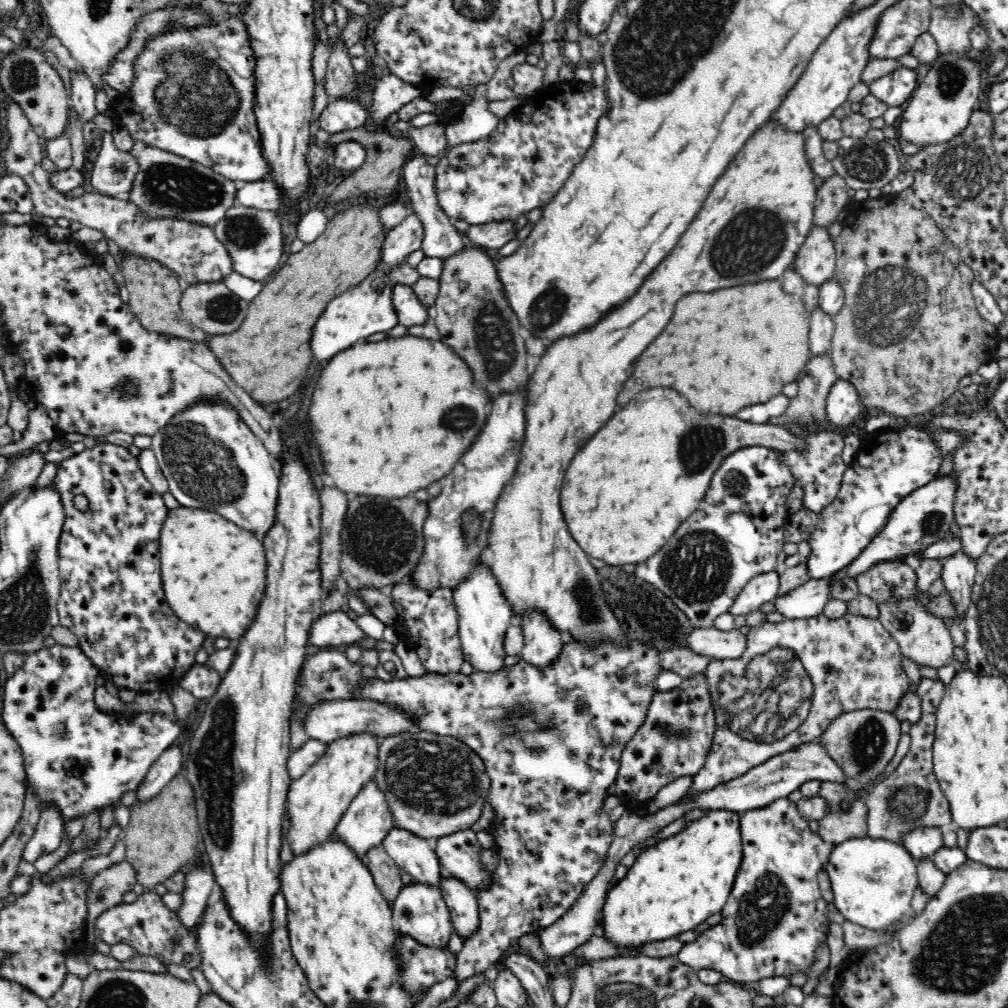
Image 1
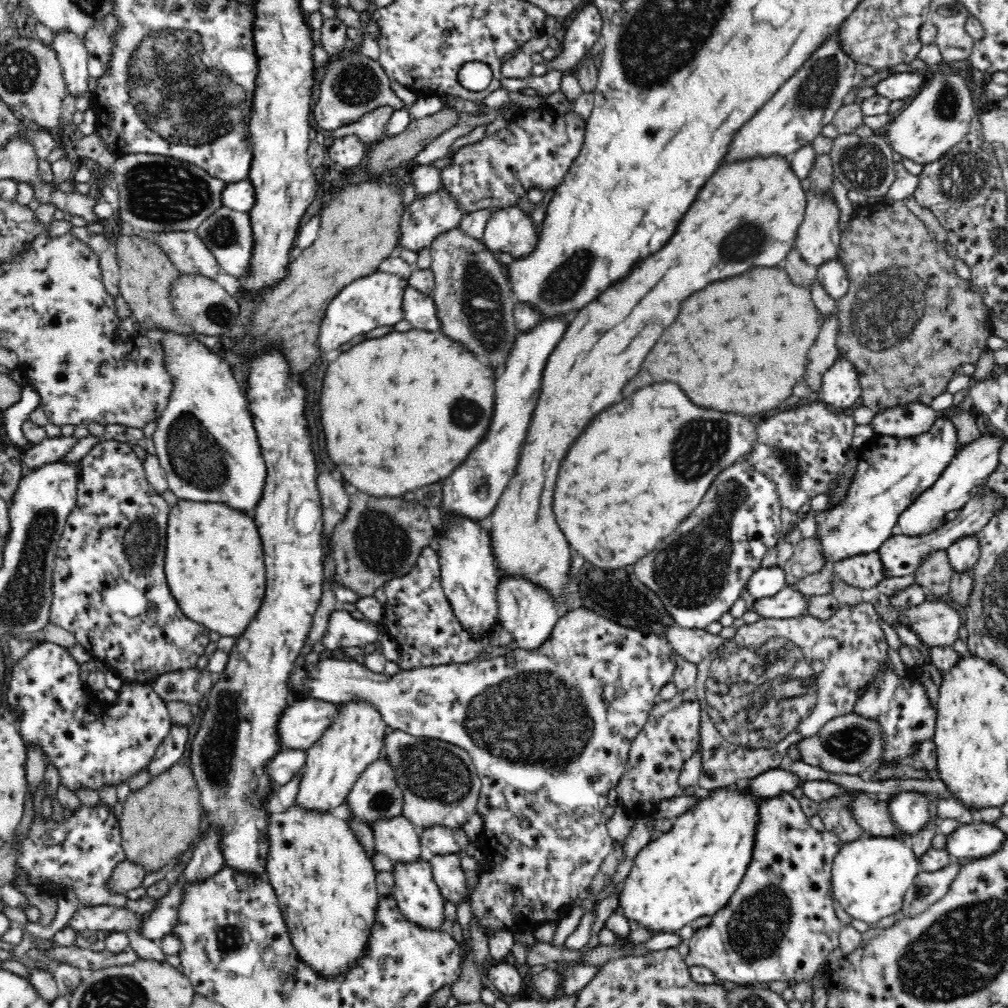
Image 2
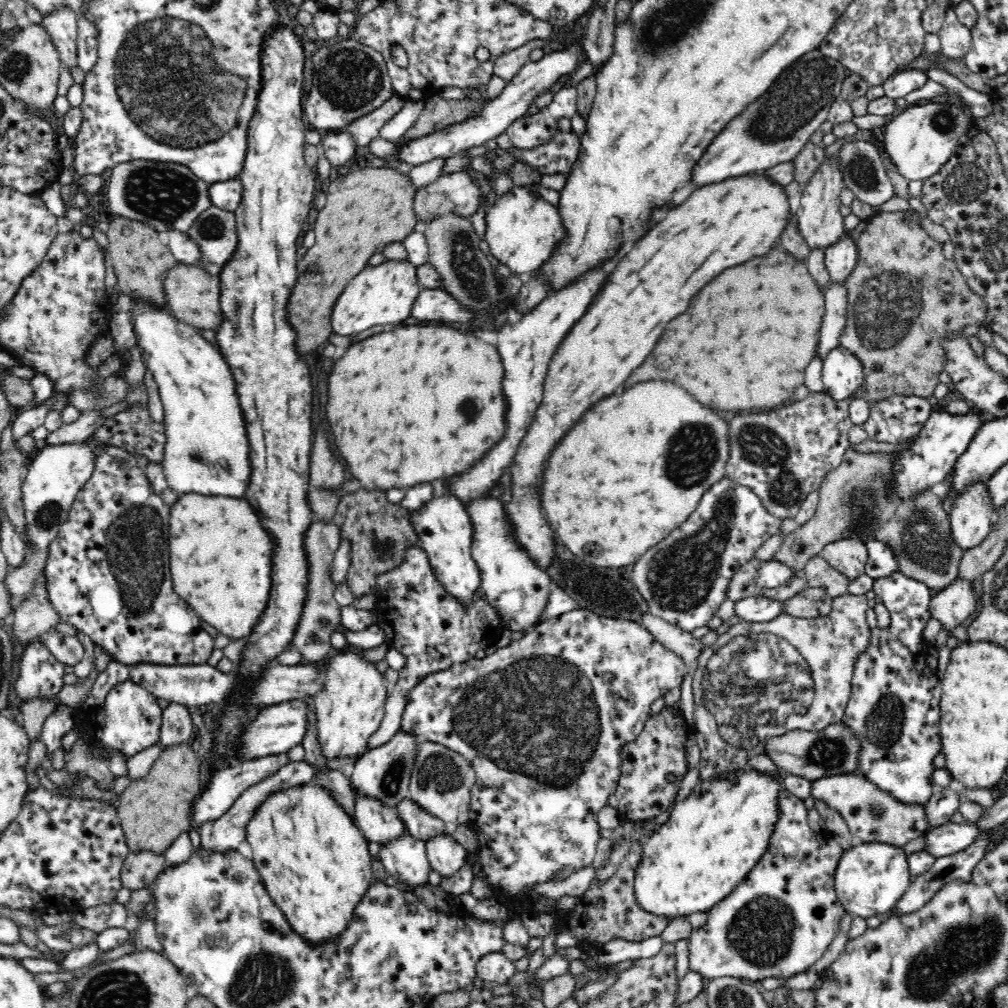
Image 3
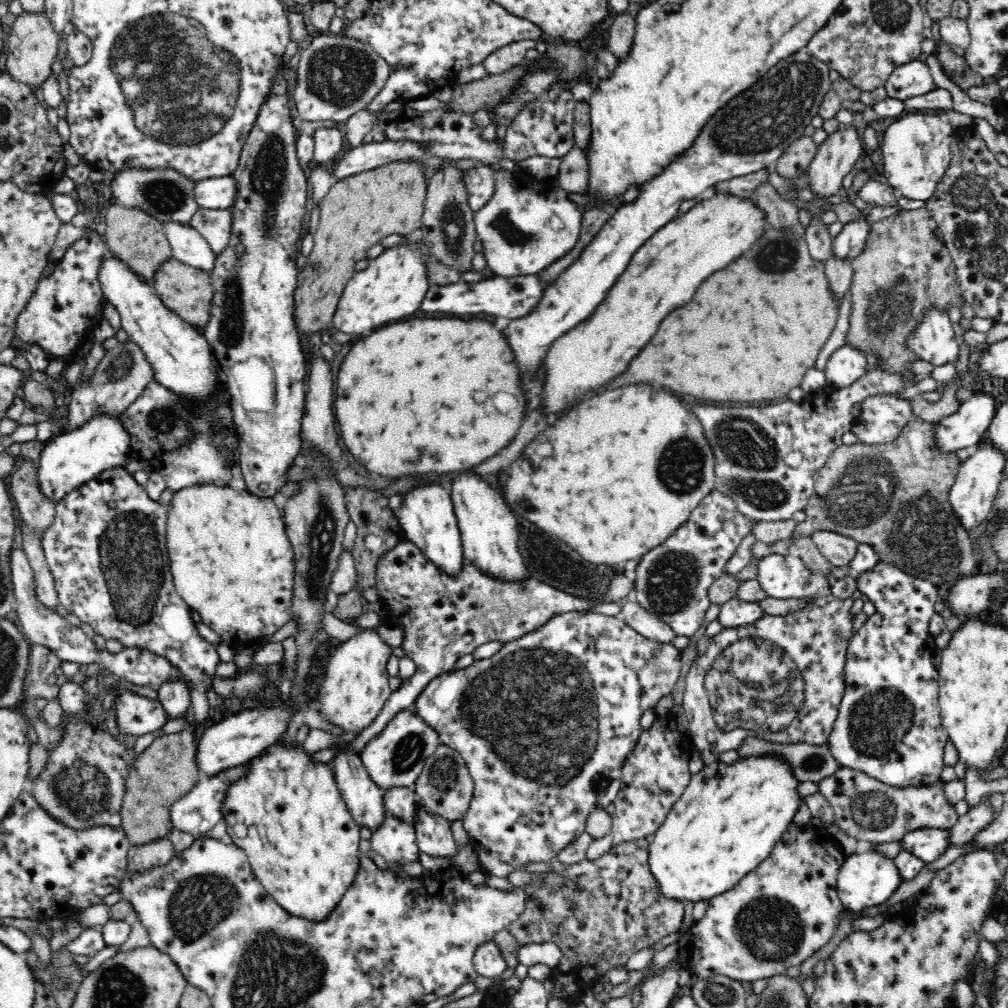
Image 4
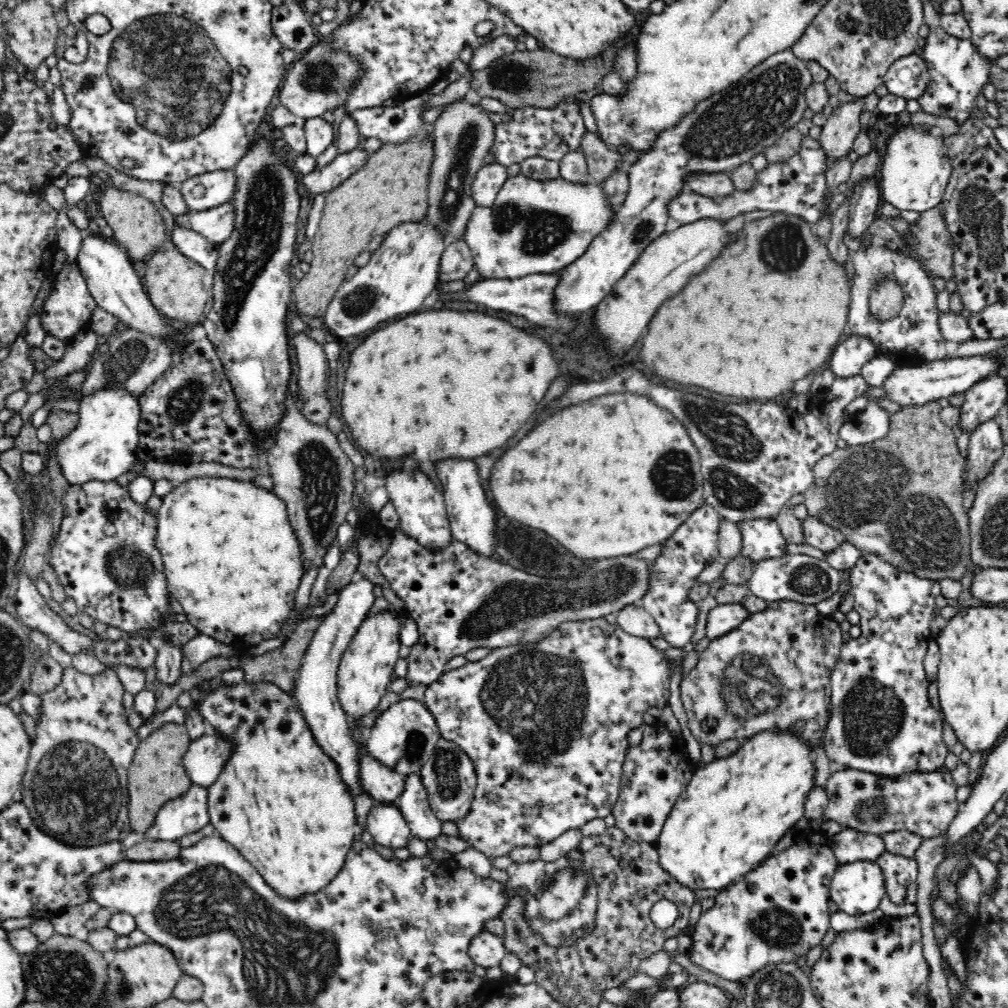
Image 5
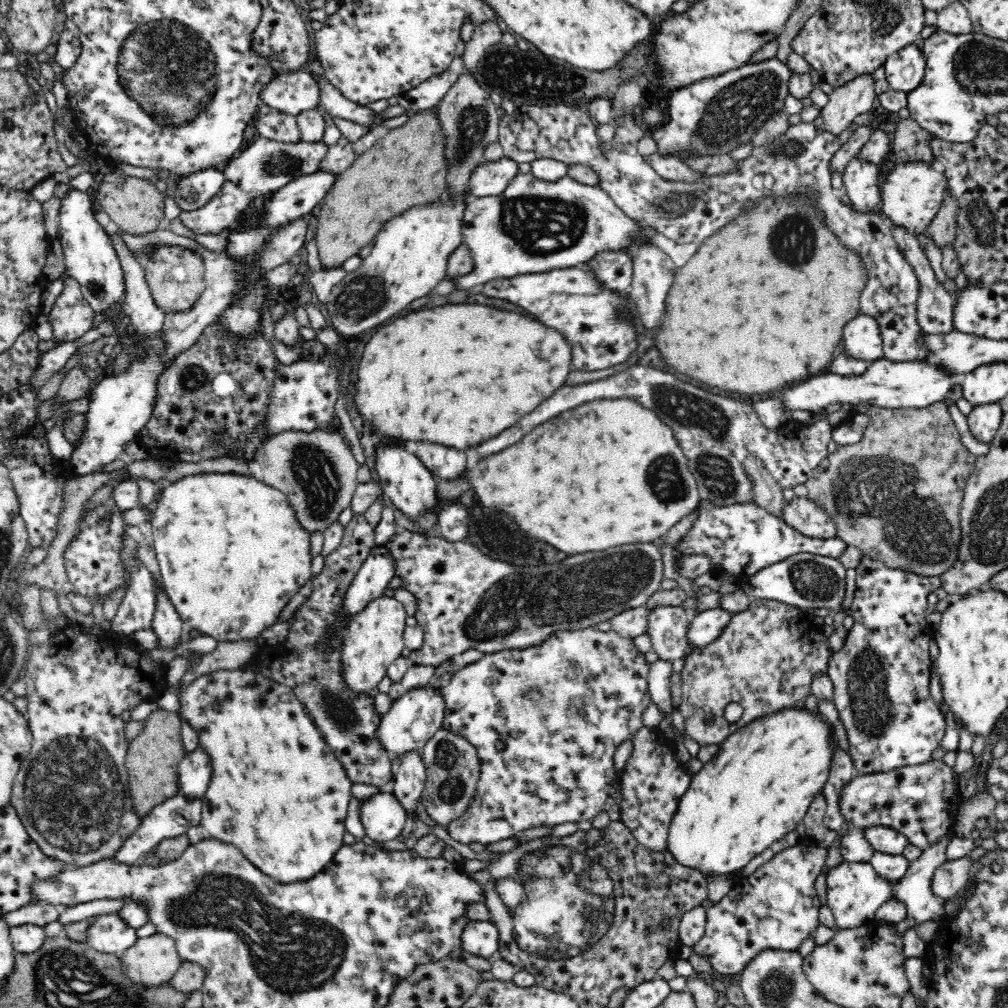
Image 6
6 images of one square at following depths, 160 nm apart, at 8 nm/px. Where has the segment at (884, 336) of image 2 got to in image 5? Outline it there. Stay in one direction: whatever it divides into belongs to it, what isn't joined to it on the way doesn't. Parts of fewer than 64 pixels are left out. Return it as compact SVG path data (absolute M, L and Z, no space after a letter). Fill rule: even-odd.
M938 206L921 214L916 226L911 228L914 235L914 250L924 260L921 267L929 274L930 278L952 278L953 247L951 232L948 230L944 219L944 207ZM896 281L879 282L870 293L870 311L878 319L887 320L896 317L903 303L902 289Z

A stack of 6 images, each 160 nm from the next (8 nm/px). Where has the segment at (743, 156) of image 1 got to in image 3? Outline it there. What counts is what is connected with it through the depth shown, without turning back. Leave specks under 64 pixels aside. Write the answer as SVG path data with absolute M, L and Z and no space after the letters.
M746 175L738 178L724 180L720 184L710 184L706 188L694 190L692 195L682 206L670 210L666 218L634 244L634 248L623 254L604 284L602 292L594 298L594 304L586 310L582 320L572 328L572 332L562 340L558 352L550 362L550 370L546 375L543 386L543 399L538 412L532 419L532 426L524 436L522 444L518 446L513 465L512 474L512 501L505 506L509 516L515 540L527 551L530 558L542 569L550 566L554 558L554 532L550 530L548 522L542 516L542 506L538 500L538 484L544 466L548 464L548 456L558 440L580 420L584 410L588 410L598 400L606 398L604 394L612 394L618 386L624 384L634 368L638 368L646 356L654 350L658 338L662 336L666 324L686 312L690 300L718 274L726 268L744 264L752 256L762 256L770 248L774 248L774 240L779 240L780 232L786 226L790 215L790 204L785 188L769 182L764 176Z

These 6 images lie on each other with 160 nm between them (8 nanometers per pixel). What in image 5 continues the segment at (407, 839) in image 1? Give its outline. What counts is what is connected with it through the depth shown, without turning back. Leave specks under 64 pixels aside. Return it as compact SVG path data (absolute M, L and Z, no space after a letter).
M357 575L339 591L334 607L331 612L323 616L322 622L319 622L312 636L292 691L298 700L297 704L303 712L308 727L314 734L314 739L324 749L324 752L336 761L342 780L345 780L352 792L354 792L354 788L360 788L358 747L352 741L347 714L338 699L337 671L350 640L362 621L368 616L368 612L377 598L374 595L375 586L375 582L368 580L365 576Z

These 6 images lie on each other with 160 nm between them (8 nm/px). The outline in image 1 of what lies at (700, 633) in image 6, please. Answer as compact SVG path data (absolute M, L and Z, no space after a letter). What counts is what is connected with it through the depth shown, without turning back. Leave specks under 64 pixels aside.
M810 579L786 594L778 594L772 603L775 611L786 619L805 619L822 613L824 604L828 602L828 585L826 579Z

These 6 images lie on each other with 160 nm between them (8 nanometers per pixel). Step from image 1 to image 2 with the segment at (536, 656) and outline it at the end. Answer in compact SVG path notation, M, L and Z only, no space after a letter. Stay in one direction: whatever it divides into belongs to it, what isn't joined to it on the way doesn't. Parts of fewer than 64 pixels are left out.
M498 574L498 586L496 586L496 607L498 607L498 624L516 639L517 646L530 650L538 648L546 636L550 636L554 624L560 618L560 612L556 610L556 599L547 588L524 578L521 574Z

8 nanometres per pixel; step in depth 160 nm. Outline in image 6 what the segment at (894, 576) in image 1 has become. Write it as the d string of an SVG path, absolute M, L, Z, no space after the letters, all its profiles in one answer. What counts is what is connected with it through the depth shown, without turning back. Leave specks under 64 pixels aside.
M795 495L792 500L785 500L782 518L803 535L812 538L836 537L837 525L831 516L807 496Z

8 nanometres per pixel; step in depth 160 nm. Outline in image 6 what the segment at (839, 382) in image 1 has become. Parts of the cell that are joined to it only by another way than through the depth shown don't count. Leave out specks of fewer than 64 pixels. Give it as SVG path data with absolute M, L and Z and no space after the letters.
M860 312L843 330L841 348L854 358L869 362L883 358L880 322Z

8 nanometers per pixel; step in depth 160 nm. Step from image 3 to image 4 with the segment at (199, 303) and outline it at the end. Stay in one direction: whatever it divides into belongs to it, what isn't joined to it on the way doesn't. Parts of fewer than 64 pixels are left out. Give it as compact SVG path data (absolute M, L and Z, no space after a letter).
M170 256L158 266L150 284L157 297L167 308L180 316L186 323L195 327L204 327L208 323L213 302L213 288L209 271L194 268Z

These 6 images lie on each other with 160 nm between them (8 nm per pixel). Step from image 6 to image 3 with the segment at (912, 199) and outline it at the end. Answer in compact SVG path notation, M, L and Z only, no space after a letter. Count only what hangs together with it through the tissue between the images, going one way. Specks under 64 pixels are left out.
M925 101L908 105L888 119L880 130L882 148L902 177L908 181L924 182L931 179L950 160L959 135L971 124L964 110L956 105Z

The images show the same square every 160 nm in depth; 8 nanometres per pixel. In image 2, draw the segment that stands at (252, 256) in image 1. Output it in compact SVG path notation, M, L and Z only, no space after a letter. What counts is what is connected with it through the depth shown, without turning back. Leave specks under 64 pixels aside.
M224 207L218 208L202 221L200 226L194 228L194 233L214 255L222 271L227 272L230 276L238 277L244 273L244 268L248 268L254 240L252 231L250 231L250 218L246 212L236 212Z

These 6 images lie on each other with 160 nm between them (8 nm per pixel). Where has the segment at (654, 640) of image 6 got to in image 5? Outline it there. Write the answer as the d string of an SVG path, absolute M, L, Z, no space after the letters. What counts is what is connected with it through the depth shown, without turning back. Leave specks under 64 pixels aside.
M704 504L695 510L670 538L666 539L660 555L652 560L649 591L640 603L652 615L661 637L672 648L691 645L690 638L694 634L699 604L688 599L688 590L695 585L696 576L708 564L720 559L717 542L720 528L718 517L718 511L714 507Z

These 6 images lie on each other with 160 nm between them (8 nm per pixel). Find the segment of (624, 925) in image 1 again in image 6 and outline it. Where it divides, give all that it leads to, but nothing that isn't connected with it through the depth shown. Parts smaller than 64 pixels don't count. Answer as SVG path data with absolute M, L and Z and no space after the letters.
M788 707L778 710L778 712L770 712L770 714L761 716L761 718L746 724L737 732L730 734L726 738L726 741L722 741L718 745L718 752L708 762L703 763L702 768L695 775L692 775L690 788L688 788L688 791L679 801L678 810L674 813L669 826L667 851L670 851L680 864L690 868L697 868L703 872L704 876L710 876L710 874L728 874L728 872L739 873L740 869L744 868L754 856L764 852L772 842L784 838L792 830L796 830L800 820L803 820L810 807L812 800L816 800L818 796L823 795L824 785L828 780L831 764L833 763L833 756L838 748L838 743L834 741L834 728L826 721L819 711L814 712L806 708Z

